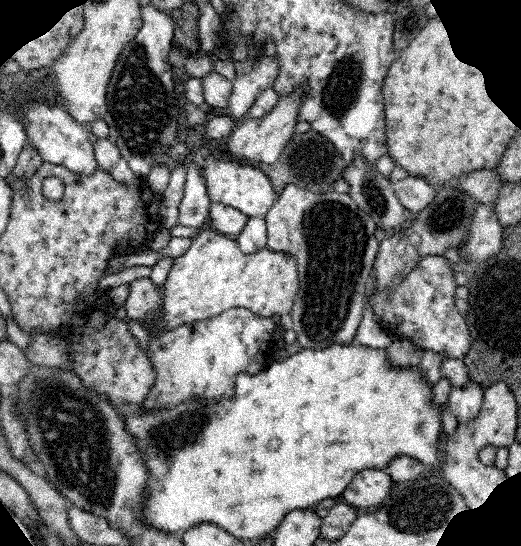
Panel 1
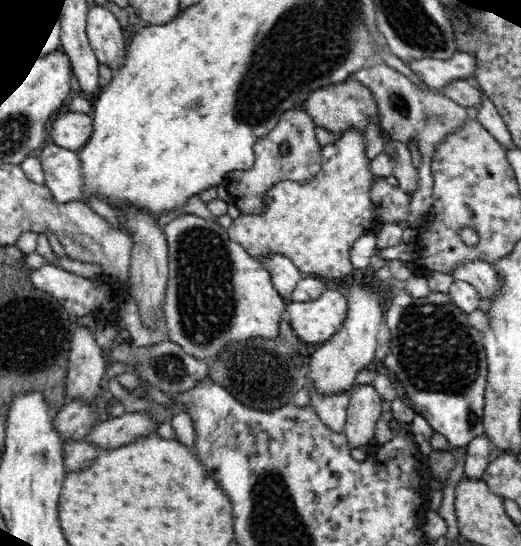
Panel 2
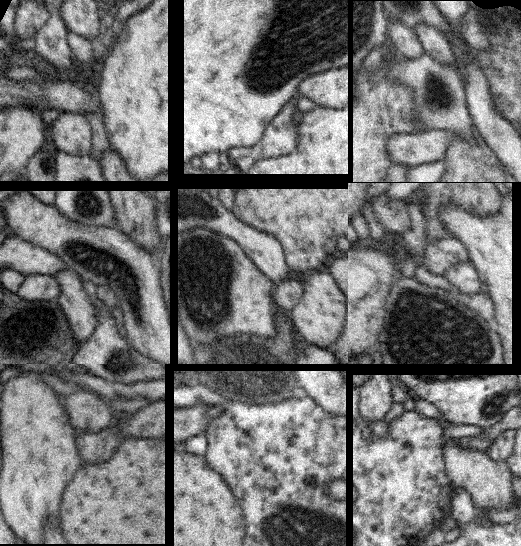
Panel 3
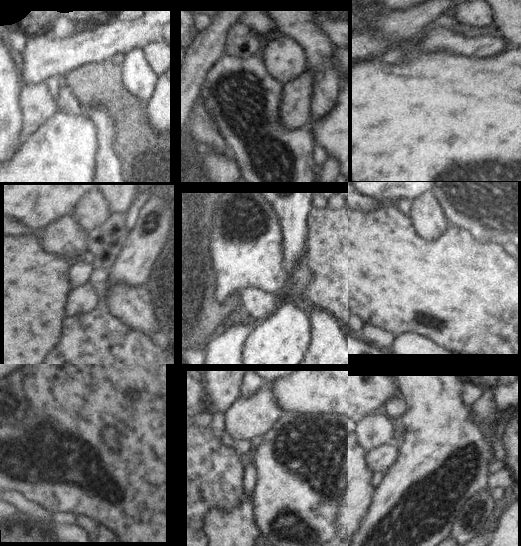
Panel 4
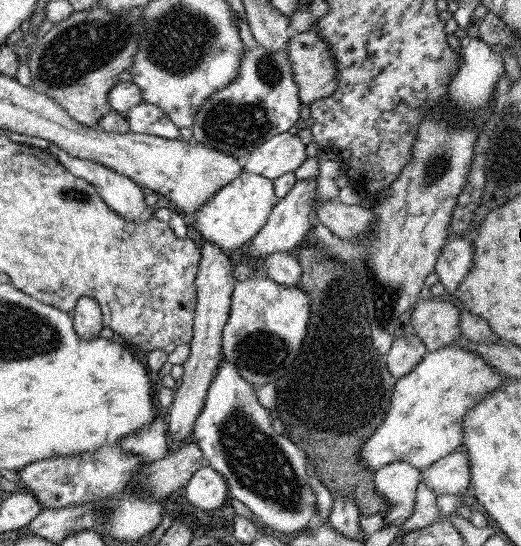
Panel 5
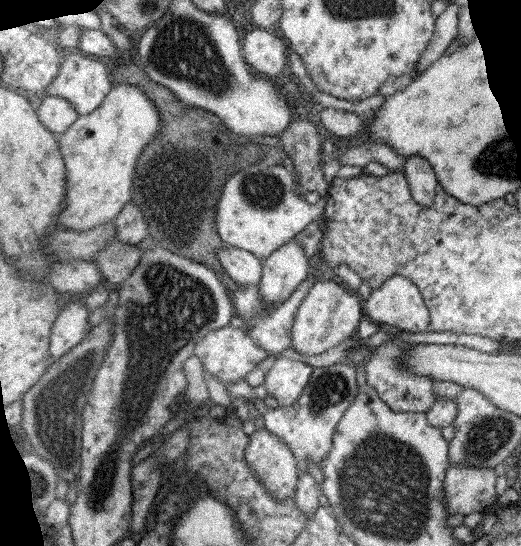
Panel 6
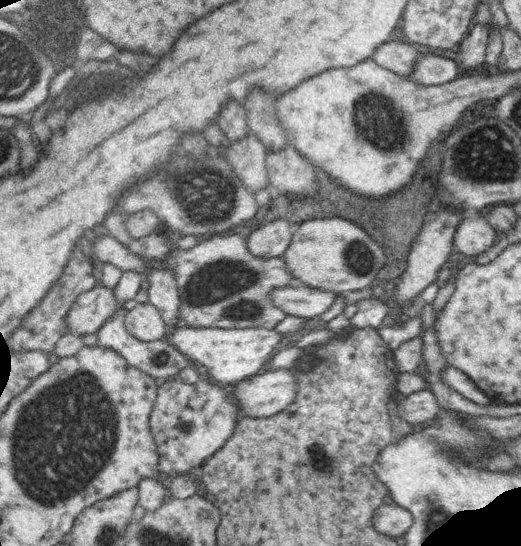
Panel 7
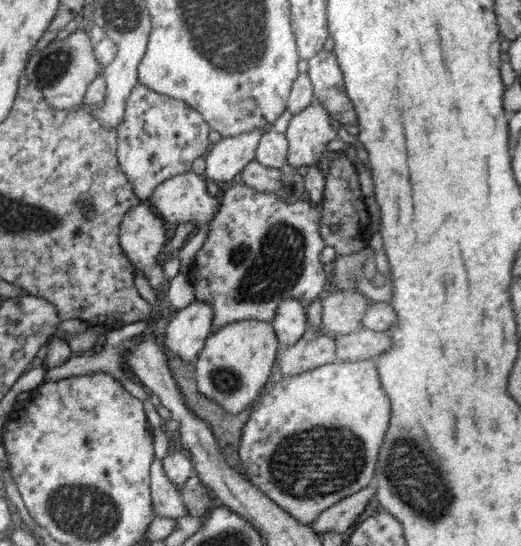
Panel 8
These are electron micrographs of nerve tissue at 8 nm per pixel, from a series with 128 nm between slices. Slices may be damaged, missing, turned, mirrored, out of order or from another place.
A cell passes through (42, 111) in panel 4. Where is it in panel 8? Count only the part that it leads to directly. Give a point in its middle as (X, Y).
(337, 520)

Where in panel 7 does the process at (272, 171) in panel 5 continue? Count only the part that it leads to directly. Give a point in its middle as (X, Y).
(144, 321)

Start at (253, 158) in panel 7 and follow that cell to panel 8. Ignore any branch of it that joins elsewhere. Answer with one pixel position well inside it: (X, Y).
(344, 312)

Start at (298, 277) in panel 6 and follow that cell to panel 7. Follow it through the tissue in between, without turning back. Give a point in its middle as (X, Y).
(301, 301)

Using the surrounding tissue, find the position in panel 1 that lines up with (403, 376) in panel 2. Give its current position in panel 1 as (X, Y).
(182, 122)

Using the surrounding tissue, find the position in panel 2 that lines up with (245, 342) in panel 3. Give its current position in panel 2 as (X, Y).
(239, 327)

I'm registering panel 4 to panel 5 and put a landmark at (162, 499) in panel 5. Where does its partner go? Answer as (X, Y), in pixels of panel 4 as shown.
(339, 46)

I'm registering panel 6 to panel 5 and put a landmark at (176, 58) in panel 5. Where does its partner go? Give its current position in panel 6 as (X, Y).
(387, 467)

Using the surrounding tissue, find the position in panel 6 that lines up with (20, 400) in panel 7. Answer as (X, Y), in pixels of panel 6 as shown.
(349, 529)

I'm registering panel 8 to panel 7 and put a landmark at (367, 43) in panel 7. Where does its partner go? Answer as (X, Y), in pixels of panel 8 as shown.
(399, 485)

